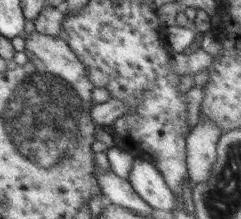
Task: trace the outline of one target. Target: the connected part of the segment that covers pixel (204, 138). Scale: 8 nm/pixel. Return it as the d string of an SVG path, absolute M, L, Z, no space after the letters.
M200 119L186 136L186 164L190 182L209 179L212 164L216 162L215 146L221 130L211 120Z

